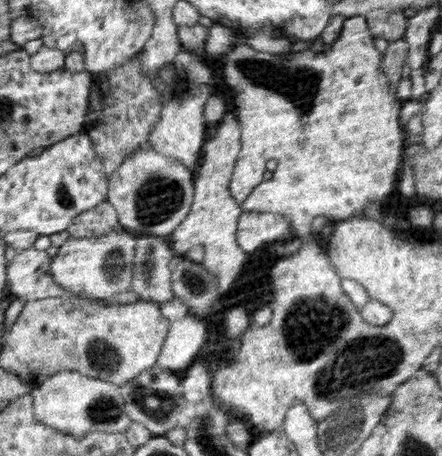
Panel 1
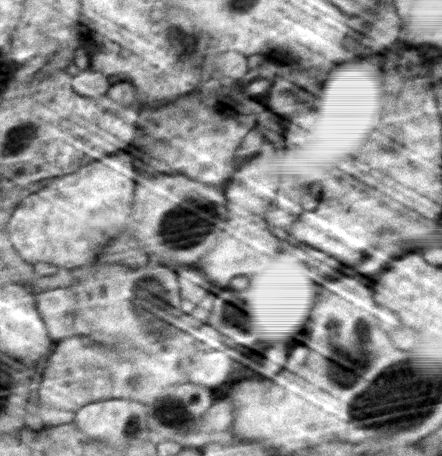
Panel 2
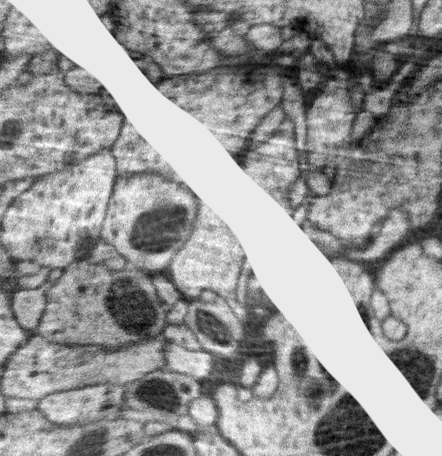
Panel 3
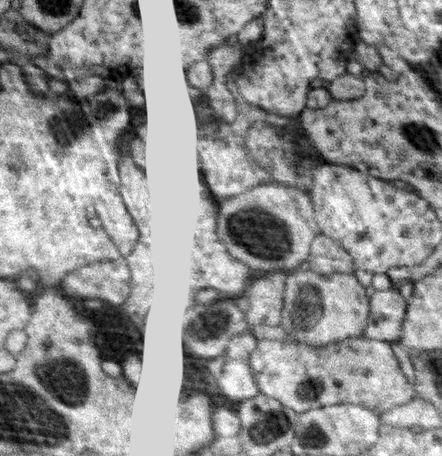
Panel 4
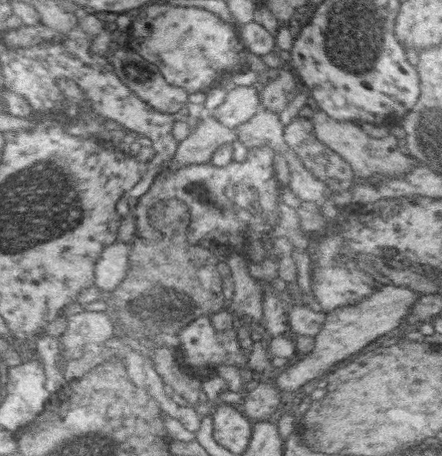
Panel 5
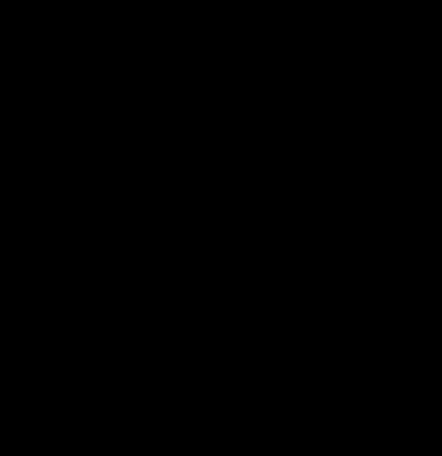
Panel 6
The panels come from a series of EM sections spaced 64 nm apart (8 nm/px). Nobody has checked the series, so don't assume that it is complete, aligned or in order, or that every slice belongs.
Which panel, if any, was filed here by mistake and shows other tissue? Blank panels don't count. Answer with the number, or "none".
5

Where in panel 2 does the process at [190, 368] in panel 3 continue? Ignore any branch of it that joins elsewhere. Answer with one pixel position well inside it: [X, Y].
[209, 368]

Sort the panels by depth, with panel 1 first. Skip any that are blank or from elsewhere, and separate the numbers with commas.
1, 4, 2, 3

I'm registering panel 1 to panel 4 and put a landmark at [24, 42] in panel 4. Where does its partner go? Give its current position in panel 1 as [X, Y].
[336, 0]

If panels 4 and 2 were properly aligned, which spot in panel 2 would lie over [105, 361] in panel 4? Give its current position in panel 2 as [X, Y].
[306, 346]

